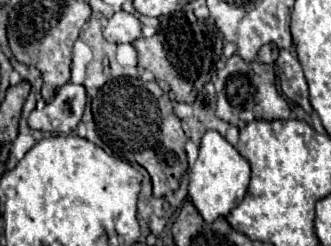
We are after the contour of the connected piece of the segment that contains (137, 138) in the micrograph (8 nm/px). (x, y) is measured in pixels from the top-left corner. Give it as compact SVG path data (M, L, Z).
M128 76L114 78L98 90L96 98L92 100L92 114L96 132L112 154L128 162L136 162L148 170L156 198L180 186L180 178L188 170L184 152L186 134L180 118L172 112L168 92L164 92L156 82L144 82Z

